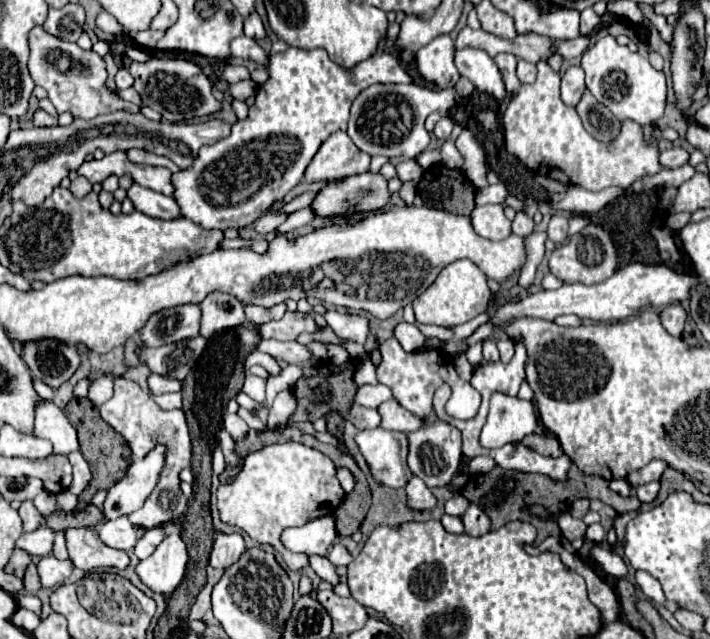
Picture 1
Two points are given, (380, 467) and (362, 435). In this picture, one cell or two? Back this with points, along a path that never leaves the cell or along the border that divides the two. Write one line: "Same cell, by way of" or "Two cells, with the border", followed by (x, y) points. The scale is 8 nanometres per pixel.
Same cell, by way of (367, 451)

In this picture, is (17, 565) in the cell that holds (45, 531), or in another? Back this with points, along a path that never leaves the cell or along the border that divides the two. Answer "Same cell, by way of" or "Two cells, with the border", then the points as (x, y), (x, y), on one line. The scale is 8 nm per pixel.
Two cells, with the border (16, 547), (26, 550), (34, 559)

